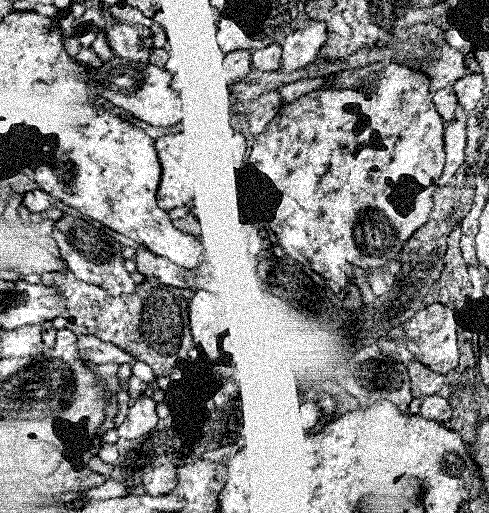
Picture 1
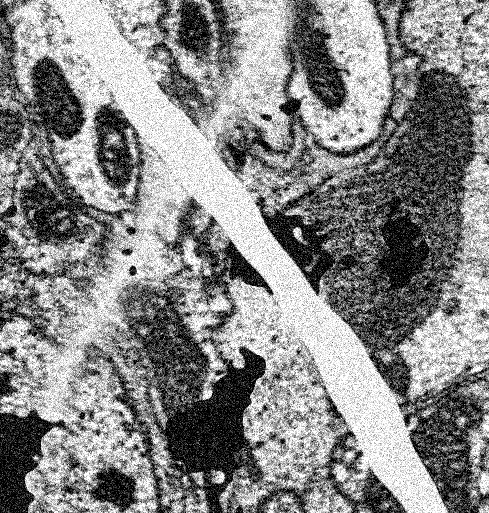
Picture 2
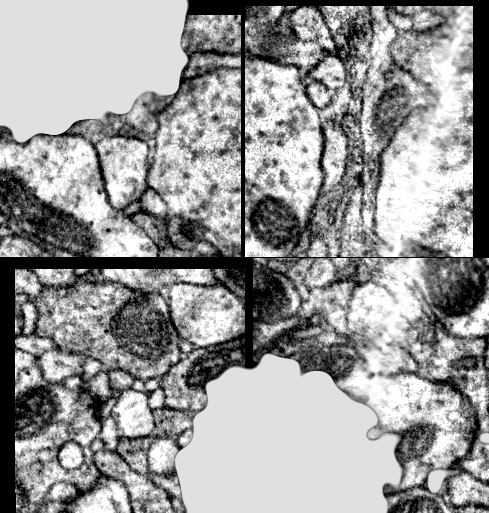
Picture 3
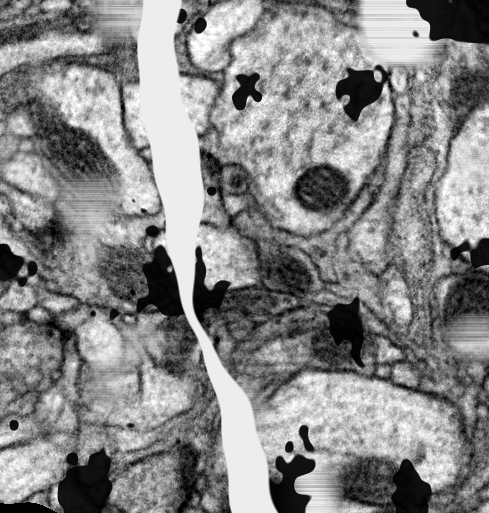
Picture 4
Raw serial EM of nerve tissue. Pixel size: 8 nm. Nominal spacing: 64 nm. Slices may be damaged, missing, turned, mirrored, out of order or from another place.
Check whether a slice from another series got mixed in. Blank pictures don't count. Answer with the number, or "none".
2

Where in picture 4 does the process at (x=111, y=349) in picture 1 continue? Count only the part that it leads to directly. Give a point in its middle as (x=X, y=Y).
(x=20, y=298)

